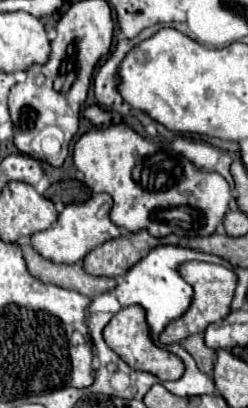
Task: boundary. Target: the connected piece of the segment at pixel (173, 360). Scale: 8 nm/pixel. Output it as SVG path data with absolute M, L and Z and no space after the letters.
M127 306L127 308L121 308L113 318L111 322L105 326L103 330L103 338L105 338L105 344L119 356L123 358L133 370L143 370L143 372L149 372L153 376L157 376L159 380L179 380L183 376L183 362L179 360L179 356L163 350L163 348L157 348L151 338L149 338L149 326L147 326L147 320L145 320L145 312L141 306Z

